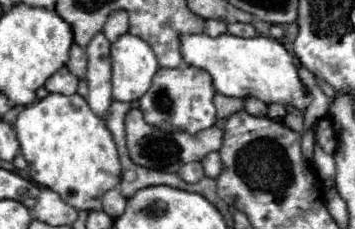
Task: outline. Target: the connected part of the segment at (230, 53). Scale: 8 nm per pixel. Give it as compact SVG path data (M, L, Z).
M204 33L190 35L182 43L182 57L188 65L208 71L214 79L214 87L222 95L240 99L254 97L266 105L292 105L298 111L306 111L312 103L312 91L300 81L292 55L284 49L282 43L272 37L260 35L254 39L244 39L230 33L224 33L220 37L208 37Z

